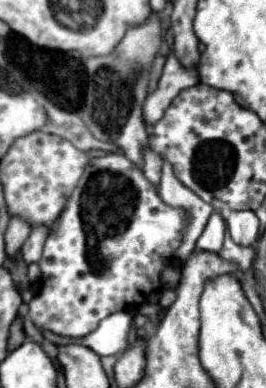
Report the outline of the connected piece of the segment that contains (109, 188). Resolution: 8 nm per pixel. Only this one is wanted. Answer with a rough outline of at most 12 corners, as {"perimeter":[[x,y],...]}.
{"perimeter":[[89,159],[39,259],[39,331],[83,339],[161,289],[187,223]]}

